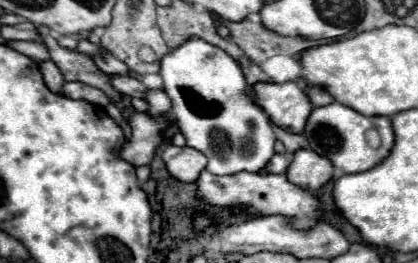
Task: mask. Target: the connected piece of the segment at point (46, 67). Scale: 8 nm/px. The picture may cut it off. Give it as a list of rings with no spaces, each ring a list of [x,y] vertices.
[[[47,60],[47,62],[41,62],[39,64],[39,70],[43,72],[43,78],[45,78],[45,84],[49,86],[49,90],[53,92],[59,92],[61,86],[65,84],[65,76],[61,74],[61,70],[57,68],[57,64],[53,60]]]

